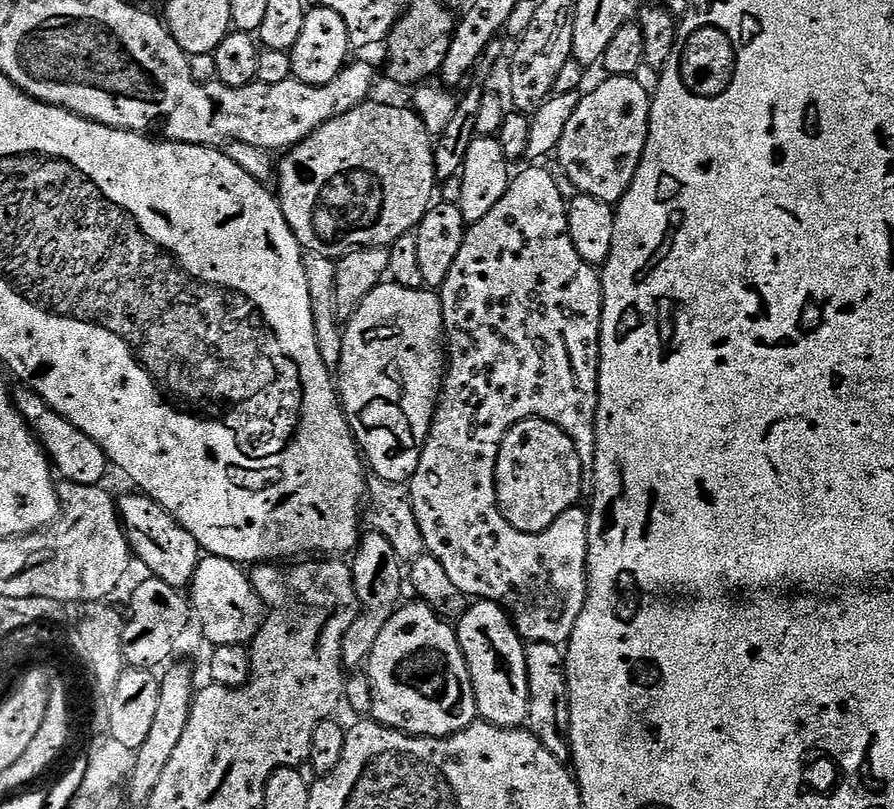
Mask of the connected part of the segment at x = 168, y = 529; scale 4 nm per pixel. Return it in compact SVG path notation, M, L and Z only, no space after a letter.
M147 494L135 495L119 497L118 500L120 523L124 526L128 547L131 548L133 557L139 563L141 560L153 577L169 583L176 589L187 589L202 559L199 542L194 538L194 534L187 532L164 507Z

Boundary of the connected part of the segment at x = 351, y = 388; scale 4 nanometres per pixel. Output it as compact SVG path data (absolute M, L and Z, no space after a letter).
M381 282L366 294L342 332L344 345L338 369L340 402L371 475L373 472L388 486L407 485L418 470L446 375L444 311L435 291L420 288Z

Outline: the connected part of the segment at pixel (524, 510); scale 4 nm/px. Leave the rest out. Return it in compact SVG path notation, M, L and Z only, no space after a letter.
M524 419L503 438L496 463L496 501L516 530L543 535L567 515L582 494L584 466L571 433L546 419Z

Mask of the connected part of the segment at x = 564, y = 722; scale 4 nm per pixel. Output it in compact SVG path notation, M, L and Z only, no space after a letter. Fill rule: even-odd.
M532 642L525 647L526 670L528 671L528 693L530 710L527 727L558 758L558 762L568 764L572 758L570 742L570 694L568 693L568 675L564 669L565 653L561 645L546 642Z

